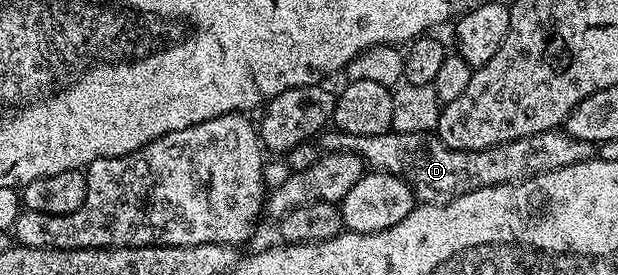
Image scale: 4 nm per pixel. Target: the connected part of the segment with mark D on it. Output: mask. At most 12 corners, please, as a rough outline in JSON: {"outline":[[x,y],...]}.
{"outline":[[563,129],[481,151],[426,131],[358,137],[349,151],[405,179],[420,203],[521,183],[584,163],[593,144]]}

